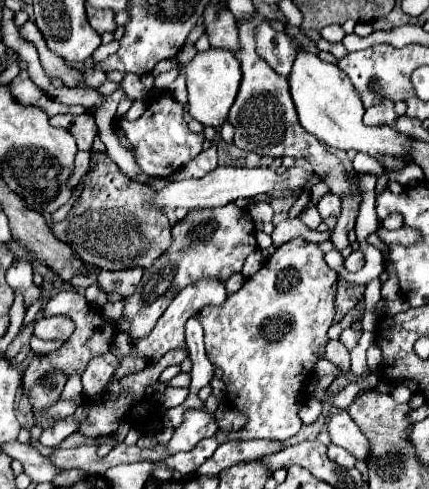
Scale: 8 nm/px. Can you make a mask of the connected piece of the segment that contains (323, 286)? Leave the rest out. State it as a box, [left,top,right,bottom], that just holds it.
[201,238,337,444]

